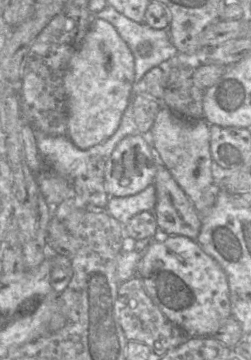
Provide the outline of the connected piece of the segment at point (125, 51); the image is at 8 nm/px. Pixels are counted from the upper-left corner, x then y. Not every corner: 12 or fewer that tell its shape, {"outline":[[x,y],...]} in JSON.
{"outline":[[91,18],[65,75],[68,133],[109,139],[130,102],[135,60]]}

